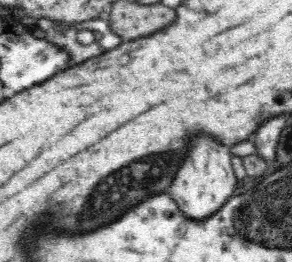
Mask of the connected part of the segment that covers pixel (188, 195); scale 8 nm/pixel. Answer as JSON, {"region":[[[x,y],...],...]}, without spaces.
{"region":[[[210,138],[194,140],[194,148],[192,148],[188,160],[180,168],[176,180],[170,188],[170,196],[186,220],[194,220],[194,222],[208,220],[234,196],[236,184],[239,182],[233,171],[231,157],[228,146],[220,146]]]}

